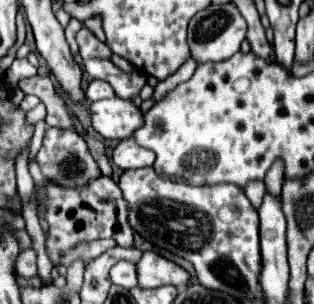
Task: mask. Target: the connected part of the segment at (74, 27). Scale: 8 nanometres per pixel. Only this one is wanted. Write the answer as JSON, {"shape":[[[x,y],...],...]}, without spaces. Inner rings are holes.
{"shape":[[[71,18],[68,26],[65,28],[65,37],[69,43],[73,55],[79,53],[79,46],[76,42],[76,33],[83,27],[83,23],[76,18]]]}

